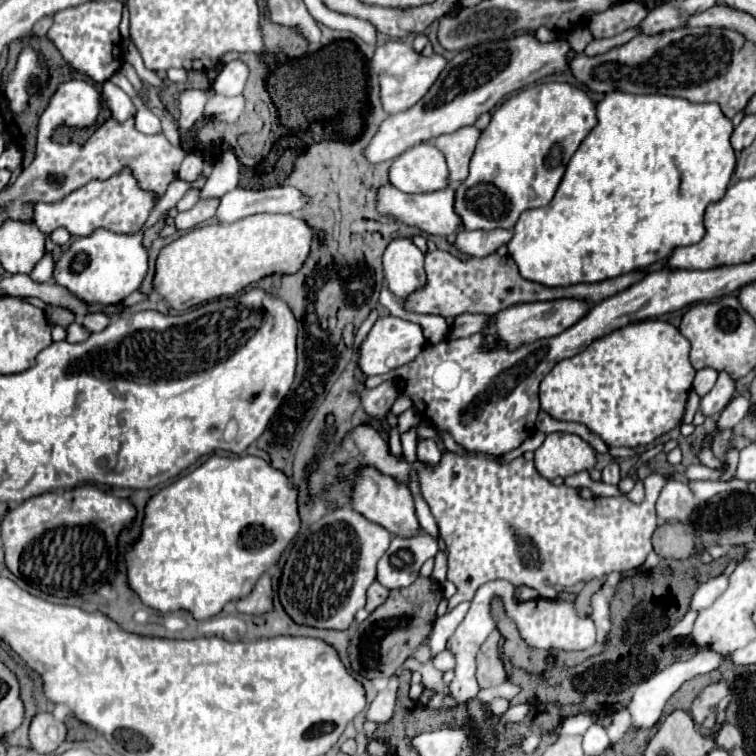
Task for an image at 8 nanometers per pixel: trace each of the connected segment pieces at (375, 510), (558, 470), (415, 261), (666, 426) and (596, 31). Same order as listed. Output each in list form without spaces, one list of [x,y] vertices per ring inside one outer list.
[[[368,469],[364,471],[364,475],[360,475],[360,481],[352,497],[352,507],[366,519],[388,529],[394,537],[416,537],[422,531],[410,489],[406,485],[396,483],[394,479],[388,479],[386,475],[380,475],[376,469]]]
[[[550,433],[534,451],[534,465],[546,479],[570,477],[596,465],[596,451],[578,435]]]
[[[396,237],[384,253],[384,277],[388,289],[400,297],[424,285],[424,253],[408,239]]]
[[[646,319],[616,329],[596,341],[572,359],[562,359],[540,383],[542,409],[558,421],[578,421],[590,431],[598,433],[604,443],[616,447],[648,445],[670,429],[682,423],[684,405],[694,381],[694,367],[690,365],[690,343],[670,323],[660,319]]]
[[[622,1],[612,5],[608,11],[596,13],[588,27],[594,35],[594,39],[602,39],[602,37],[614,37],[634,25],[638,25],[642,19],[646,19],[648,9],[638,3],[638,1]]]

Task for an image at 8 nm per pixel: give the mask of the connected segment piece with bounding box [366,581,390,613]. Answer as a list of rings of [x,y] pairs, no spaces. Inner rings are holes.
[[[374,581],[374,583],[370,585],[370,589],[368,589],[368,603],[366,603],[366,609],[372,613],[374,609],[378,609],[378,607],[388,599],[388,595],[390,595],[390,591],[388,591],[384,585],[380,585],[378,581]]]

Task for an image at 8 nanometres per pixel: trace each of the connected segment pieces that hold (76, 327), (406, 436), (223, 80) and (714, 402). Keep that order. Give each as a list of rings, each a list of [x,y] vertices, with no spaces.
[[[80,321],[70,323],[70,325],[66,327],[66,331],[68,331],[68,337],[66,337],[68,343],[80,343],[80,341],[88,339],[88,335],[90,335],[90,331],[88,331]]]
[[[410,427],[408,431],[402,433],[402,449],[404,449],[406,459],[416,457],[416,427]]]
[[[234,59],[234,61],[228,61],[222,71],[218,73],[218,77],[214,79],[212,87],[216,89],[216,93],[220,95],[226,95],[226,97],[234,97],[234,95],[240,95],[244,91],[244,85],[246,85],[246,79],[248,79],[248,65],[240,59]]]
[[[720,371],[714,389],[706,397],[702,397],[700,411],[704,415],[716,415],[716,413],[720,413],[732,401],[734,393],[736,393],[736,379],[730,373]]]

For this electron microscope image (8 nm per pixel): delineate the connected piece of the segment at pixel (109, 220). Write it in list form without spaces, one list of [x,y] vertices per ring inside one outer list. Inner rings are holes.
[[[128,167],[118,171],[108,179],[92,179],[84,187],[76,189],[60,203],[34,203],[34,223],[40,231],[50,233],[58,227],[66,227],[74,237],[88,237],[96,229],[108,229],[116,233],[136,233],[144,227],[152,207],[156,205],[156,195],[152,191],[140,189],[136,177]]]

